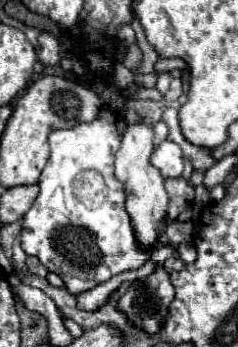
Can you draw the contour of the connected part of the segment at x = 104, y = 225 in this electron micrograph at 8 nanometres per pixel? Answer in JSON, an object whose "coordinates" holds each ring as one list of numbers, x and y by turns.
{"coordinates":[[102,110,94,122,82,122,70,130,54,130,50,134,50,158,38,182,40,192,22,218,22,250,38,256,50,272,56,272,64,280,66,290,72,294,86,292,96,284,110,280,114,274,140,268,150,258,150,250,142,250,136,242,130,216,124,208,126,190,114,176,114,152,120,146,124,130,126,120,110,110]]}

